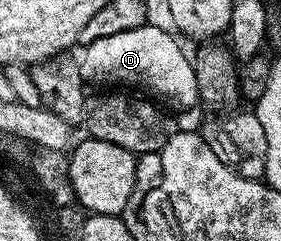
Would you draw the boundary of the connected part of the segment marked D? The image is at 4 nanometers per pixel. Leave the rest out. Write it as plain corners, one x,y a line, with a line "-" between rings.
148,24
135,27
135,31
107,35
107,39
95,39
95,43
84,46
85,54
80,54
81,78
86,83
93,84
94,81
101,85
97,87
128,87
150,98
170,101
181,109
189,109
199,101
195,71
190,54
181,50
176,39
178,40
174,34

